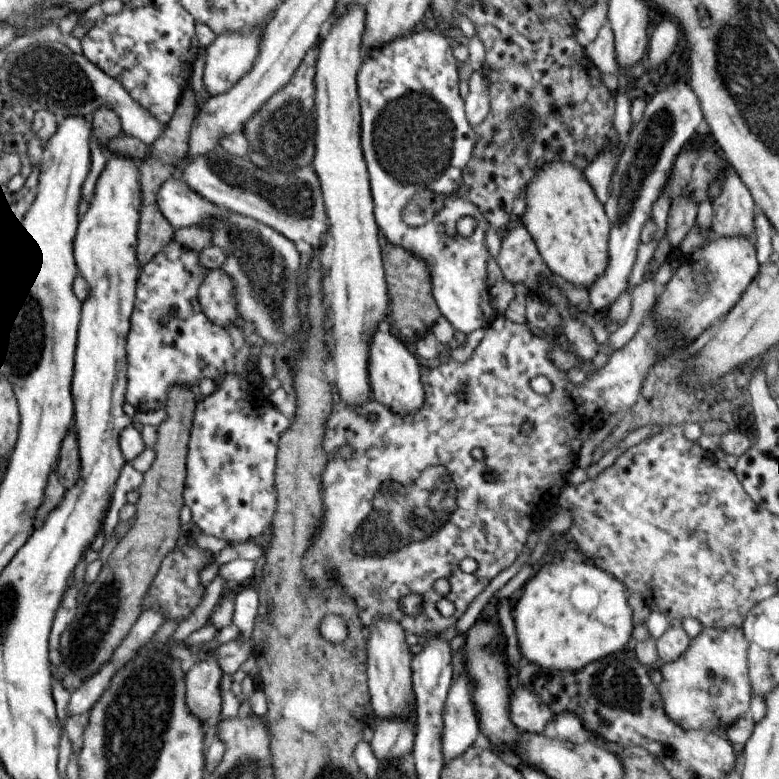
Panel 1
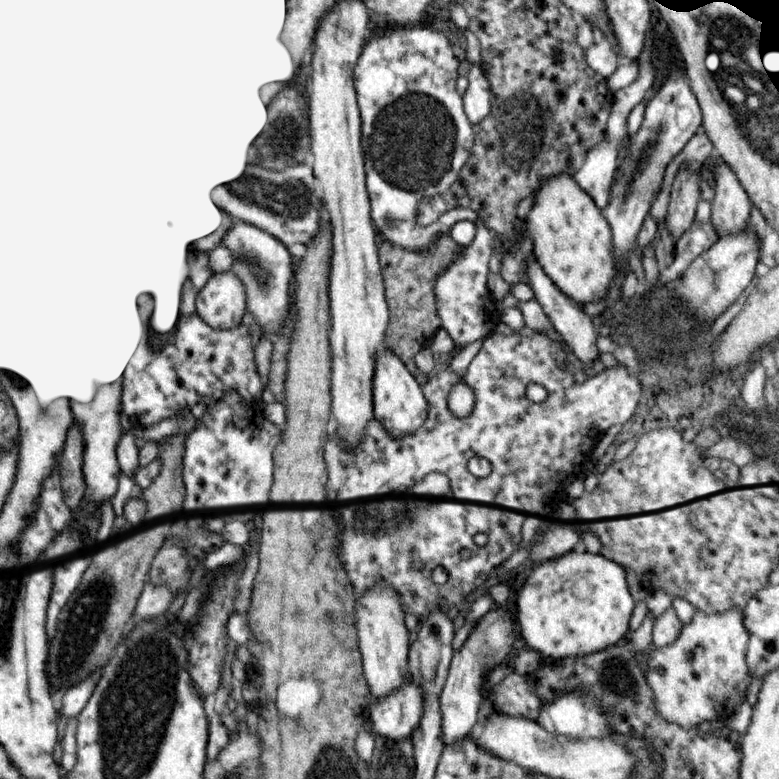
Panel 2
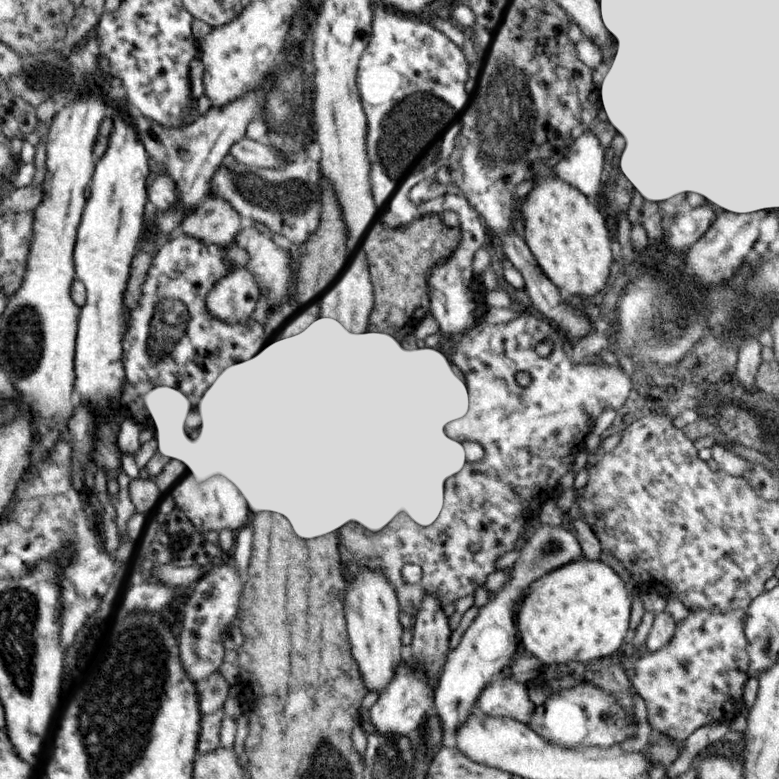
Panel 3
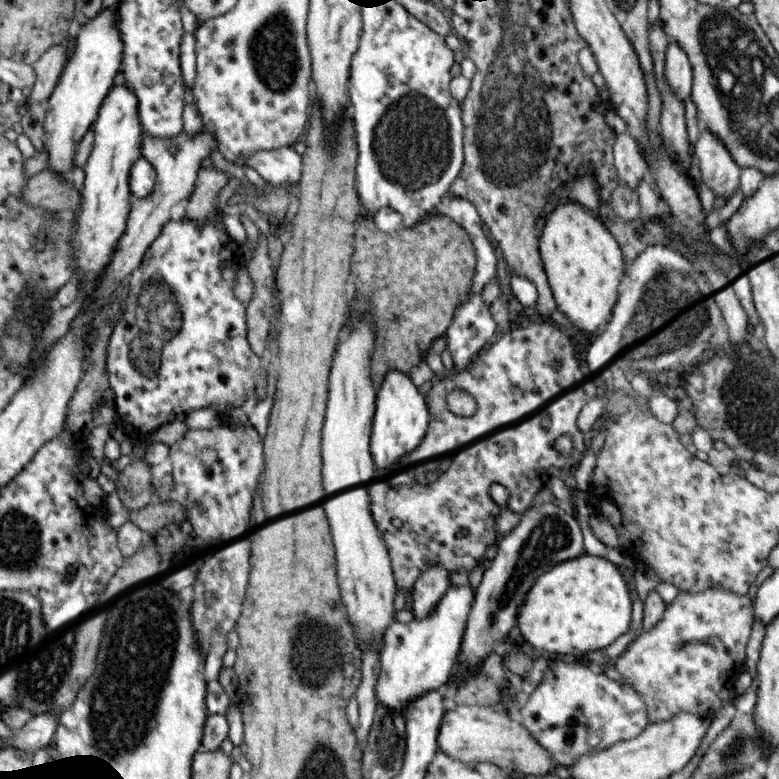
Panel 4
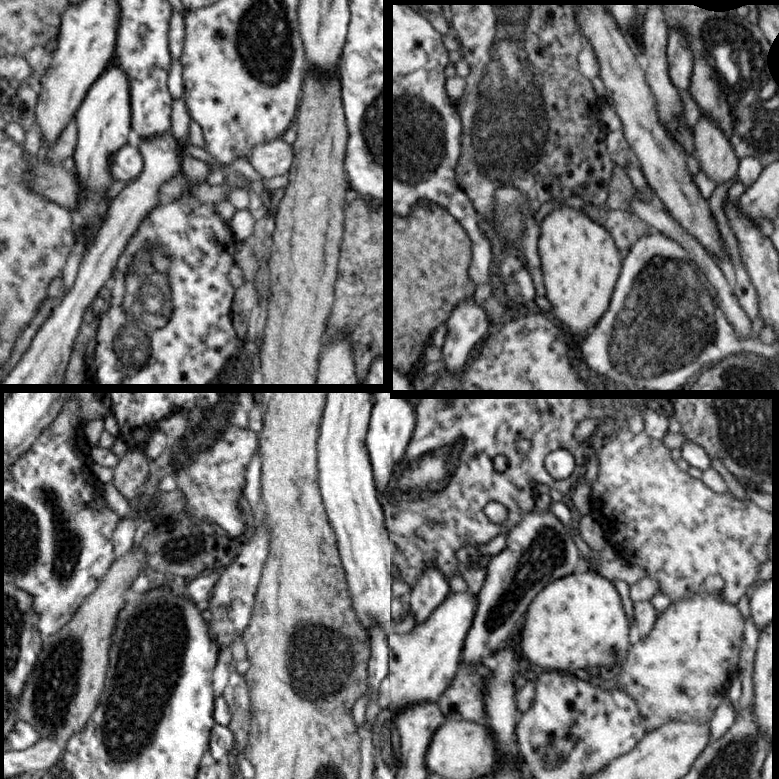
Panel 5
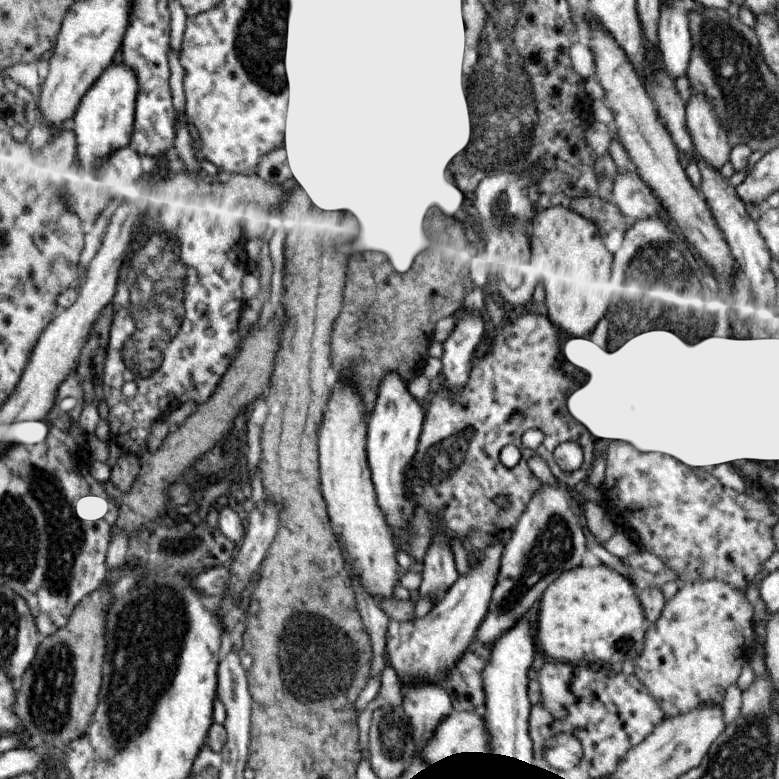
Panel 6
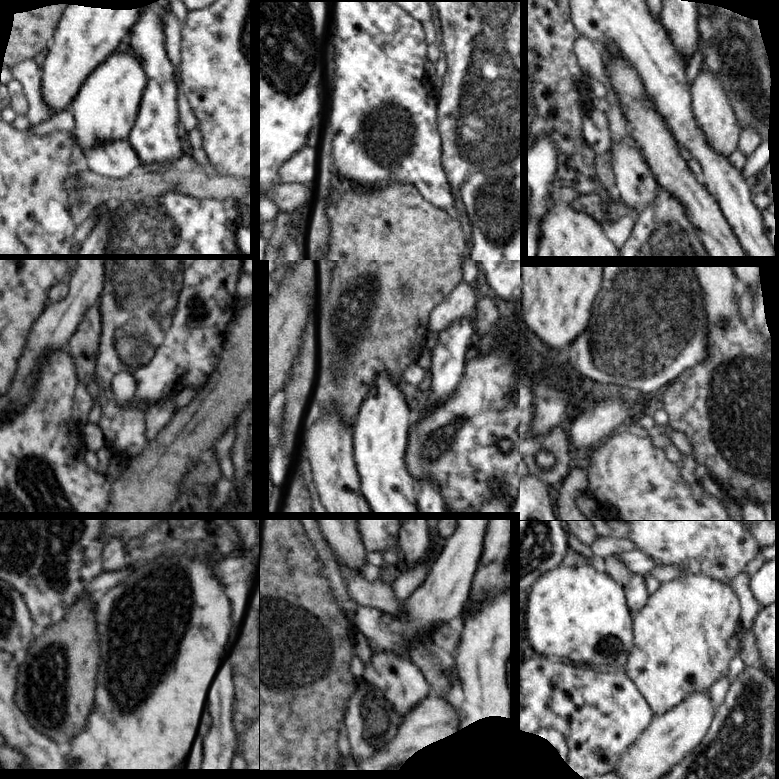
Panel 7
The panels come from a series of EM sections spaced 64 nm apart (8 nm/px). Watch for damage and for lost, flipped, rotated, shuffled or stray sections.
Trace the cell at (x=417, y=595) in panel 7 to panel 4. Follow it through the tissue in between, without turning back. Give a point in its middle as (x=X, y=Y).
(x=416, y=658)

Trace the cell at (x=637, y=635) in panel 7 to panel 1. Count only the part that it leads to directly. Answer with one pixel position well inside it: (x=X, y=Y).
(x=710, y=687)

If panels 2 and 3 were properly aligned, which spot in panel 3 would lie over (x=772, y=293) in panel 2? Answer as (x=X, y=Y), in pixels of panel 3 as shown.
(x=767, y=282)

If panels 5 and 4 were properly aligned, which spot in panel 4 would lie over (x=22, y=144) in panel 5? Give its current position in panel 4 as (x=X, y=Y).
(x=31, y=153)

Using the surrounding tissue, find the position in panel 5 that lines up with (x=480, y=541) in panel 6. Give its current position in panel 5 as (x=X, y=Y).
(x=469, y=549)

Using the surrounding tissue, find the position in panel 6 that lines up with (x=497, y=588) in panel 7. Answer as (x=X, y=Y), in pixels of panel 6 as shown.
(x=517, y=599)

